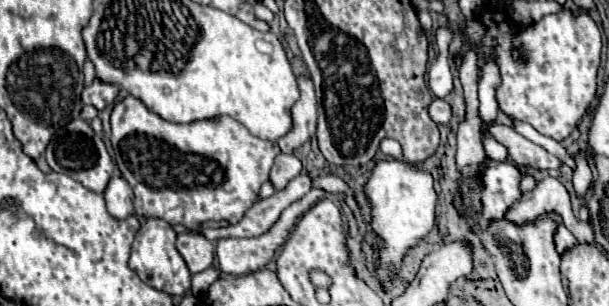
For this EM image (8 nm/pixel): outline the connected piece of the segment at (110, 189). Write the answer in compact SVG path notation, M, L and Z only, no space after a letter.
M114 175L110 179L110 183L104 191L104 199L106 199L106 207L108 207L110 215L116 217L116 219L126 219L128 215L134 213L134 209L132 209L132 199L134 199L132 189L118 175Z

